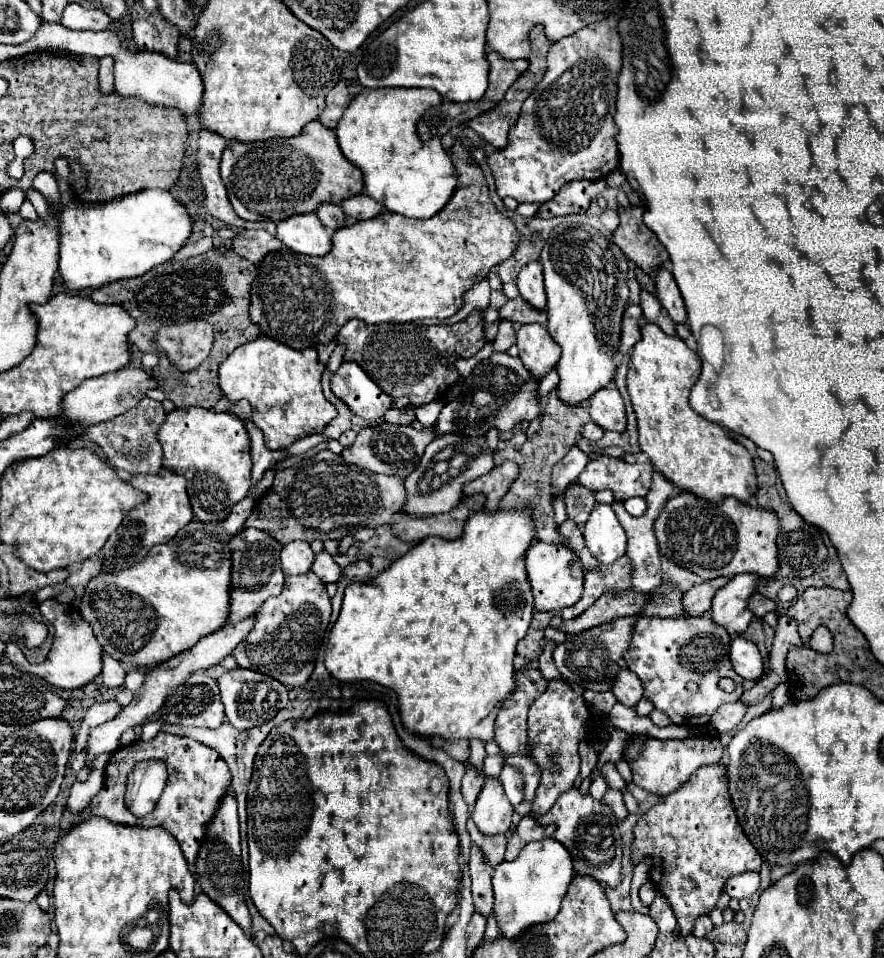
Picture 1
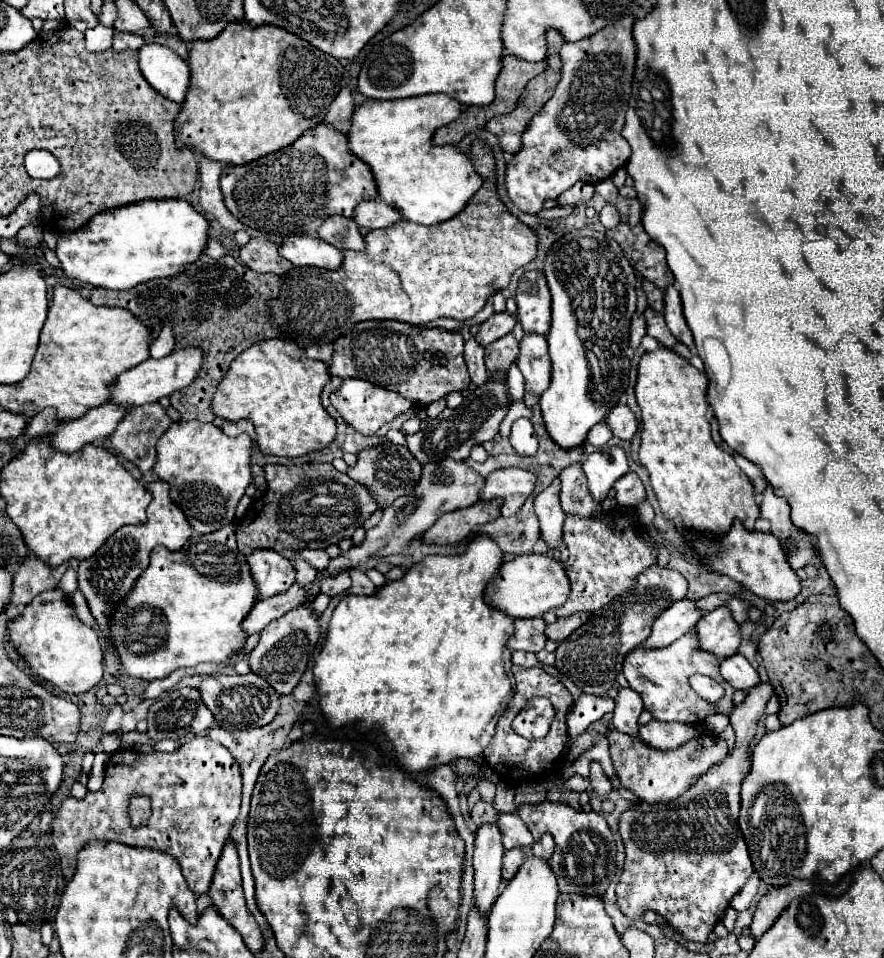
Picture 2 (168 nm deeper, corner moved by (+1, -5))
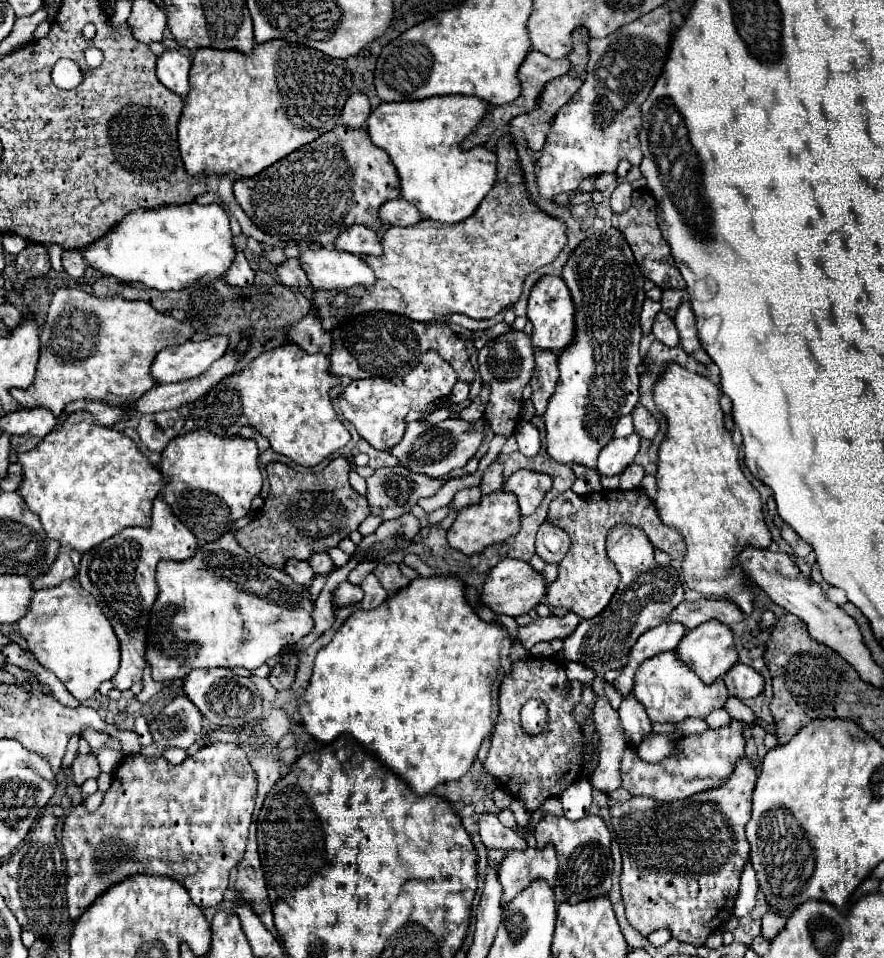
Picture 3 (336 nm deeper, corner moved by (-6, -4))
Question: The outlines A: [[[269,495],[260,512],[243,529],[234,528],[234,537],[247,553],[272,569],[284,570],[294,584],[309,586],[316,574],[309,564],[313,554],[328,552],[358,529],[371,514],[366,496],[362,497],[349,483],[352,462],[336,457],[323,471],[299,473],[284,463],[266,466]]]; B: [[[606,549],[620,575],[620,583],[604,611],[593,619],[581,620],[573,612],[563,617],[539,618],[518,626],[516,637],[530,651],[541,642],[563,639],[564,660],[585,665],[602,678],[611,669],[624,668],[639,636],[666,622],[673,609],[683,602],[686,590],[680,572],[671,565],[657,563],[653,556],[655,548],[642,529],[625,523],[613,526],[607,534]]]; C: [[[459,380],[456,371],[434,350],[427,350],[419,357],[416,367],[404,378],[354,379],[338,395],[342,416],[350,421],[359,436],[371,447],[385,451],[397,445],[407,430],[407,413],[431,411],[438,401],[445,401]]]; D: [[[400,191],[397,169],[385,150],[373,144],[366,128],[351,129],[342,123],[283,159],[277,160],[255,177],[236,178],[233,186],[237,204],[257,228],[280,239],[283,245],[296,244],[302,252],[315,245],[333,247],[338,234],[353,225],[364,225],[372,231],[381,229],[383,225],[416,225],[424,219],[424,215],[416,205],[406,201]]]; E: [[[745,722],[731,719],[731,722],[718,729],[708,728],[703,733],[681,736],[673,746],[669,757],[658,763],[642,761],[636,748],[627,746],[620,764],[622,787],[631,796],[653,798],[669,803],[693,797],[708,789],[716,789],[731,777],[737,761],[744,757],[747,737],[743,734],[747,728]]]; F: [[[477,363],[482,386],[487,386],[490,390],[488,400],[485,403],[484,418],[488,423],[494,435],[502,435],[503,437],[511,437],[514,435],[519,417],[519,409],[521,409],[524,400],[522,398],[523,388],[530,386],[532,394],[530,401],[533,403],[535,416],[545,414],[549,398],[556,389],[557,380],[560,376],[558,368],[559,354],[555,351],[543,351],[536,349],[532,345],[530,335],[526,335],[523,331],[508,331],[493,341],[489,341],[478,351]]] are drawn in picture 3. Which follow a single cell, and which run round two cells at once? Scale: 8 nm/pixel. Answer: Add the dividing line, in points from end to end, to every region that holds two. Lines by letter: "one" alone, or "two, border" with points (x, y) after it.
A: two, border (308, 560), (290, 559), (285, 563), (284, 569)
B: two, border (581, 620), (573, 630), (565, 640)
C: one
D: two, border (400, 196), (390, 198), (380, 207), (378, 217), (384, 224)
E: one
F: two, border (536, 350), (533, 354), (535, 363), (529, 384)

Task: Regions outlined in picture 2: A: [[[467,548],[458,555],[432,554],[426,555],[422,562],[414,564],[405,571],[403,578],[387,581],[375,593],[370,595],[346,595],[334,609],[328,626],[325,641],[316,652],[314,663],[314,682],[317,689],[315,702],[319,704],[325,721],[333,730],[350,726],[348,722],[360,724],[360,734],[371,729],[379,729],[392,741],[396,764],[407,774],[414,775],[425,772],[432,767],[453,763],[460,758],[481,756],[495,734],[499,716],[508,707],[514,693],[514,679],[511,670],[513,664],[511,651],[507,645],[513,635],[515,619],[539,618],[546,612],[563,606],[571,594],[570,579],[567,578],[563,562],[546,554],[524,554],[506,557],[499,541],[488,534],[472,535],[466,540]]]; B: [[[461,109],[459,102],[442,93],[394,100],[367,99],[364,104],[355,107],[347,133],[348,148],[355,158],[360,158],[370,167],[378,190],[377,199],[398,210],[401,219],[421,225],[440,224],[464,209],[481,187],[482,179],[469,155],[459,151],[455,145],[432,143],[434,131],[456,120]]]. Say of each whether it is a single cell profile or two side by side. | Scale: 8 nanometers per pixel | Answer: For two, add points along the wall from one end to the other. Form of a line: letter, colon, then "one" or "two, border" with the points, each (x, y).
A: two, border (507, 557), (484, 590), (484, 596), (489, 603), (514, 619)
B: one

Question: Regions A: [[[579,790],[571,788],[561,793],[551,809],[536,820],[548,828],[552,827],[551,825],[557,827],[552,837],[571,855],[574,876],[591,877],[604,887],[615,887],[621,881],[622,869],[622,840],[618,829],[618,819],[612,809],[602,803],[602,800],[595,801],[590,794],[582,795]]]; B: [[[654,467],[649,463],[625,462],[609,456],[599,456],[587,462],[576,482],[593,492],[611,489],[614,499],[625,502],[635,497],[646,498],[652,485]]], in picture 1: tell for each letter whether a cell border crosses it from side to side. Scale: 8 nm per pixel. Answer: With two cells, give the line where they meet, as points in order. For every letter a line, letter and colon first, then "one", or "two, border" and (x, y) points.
A: one
B: one

